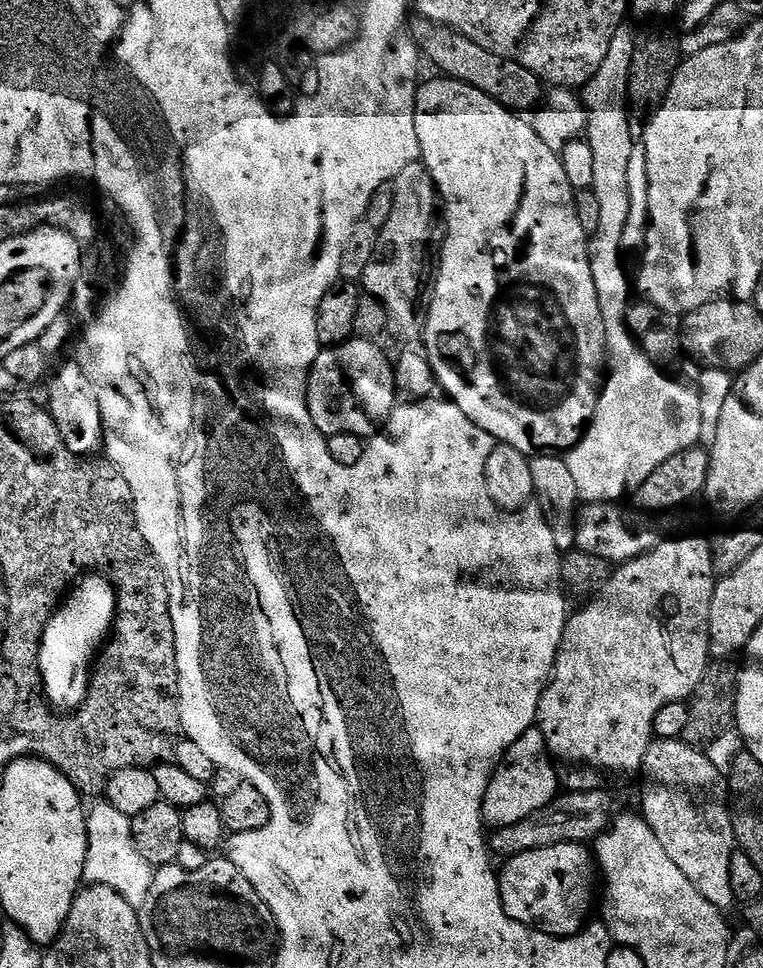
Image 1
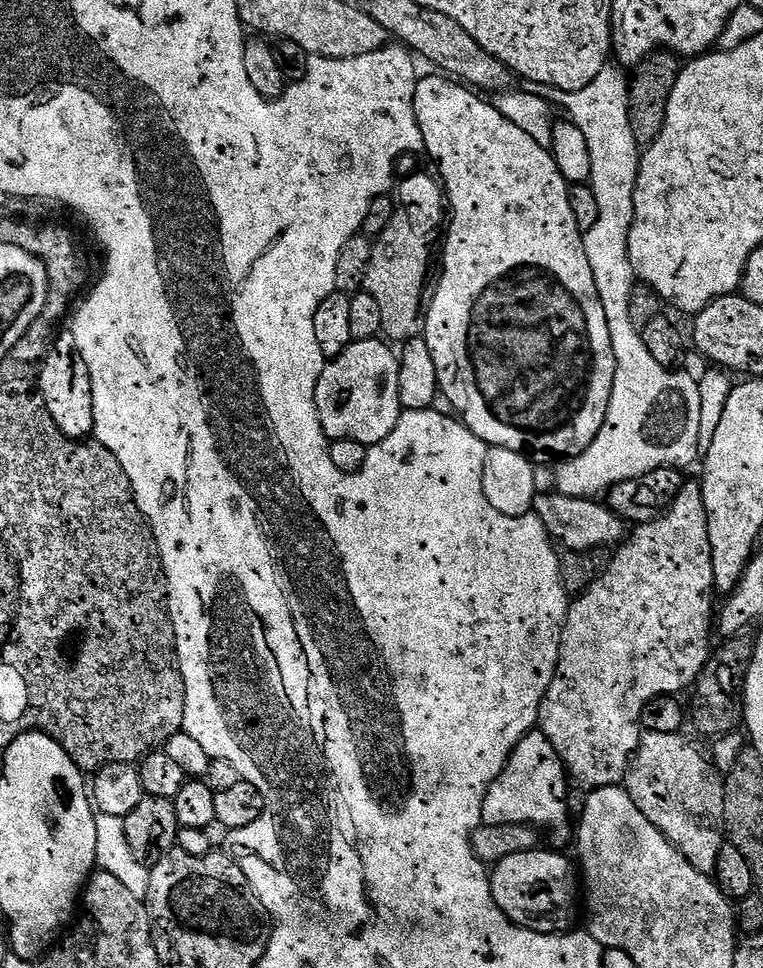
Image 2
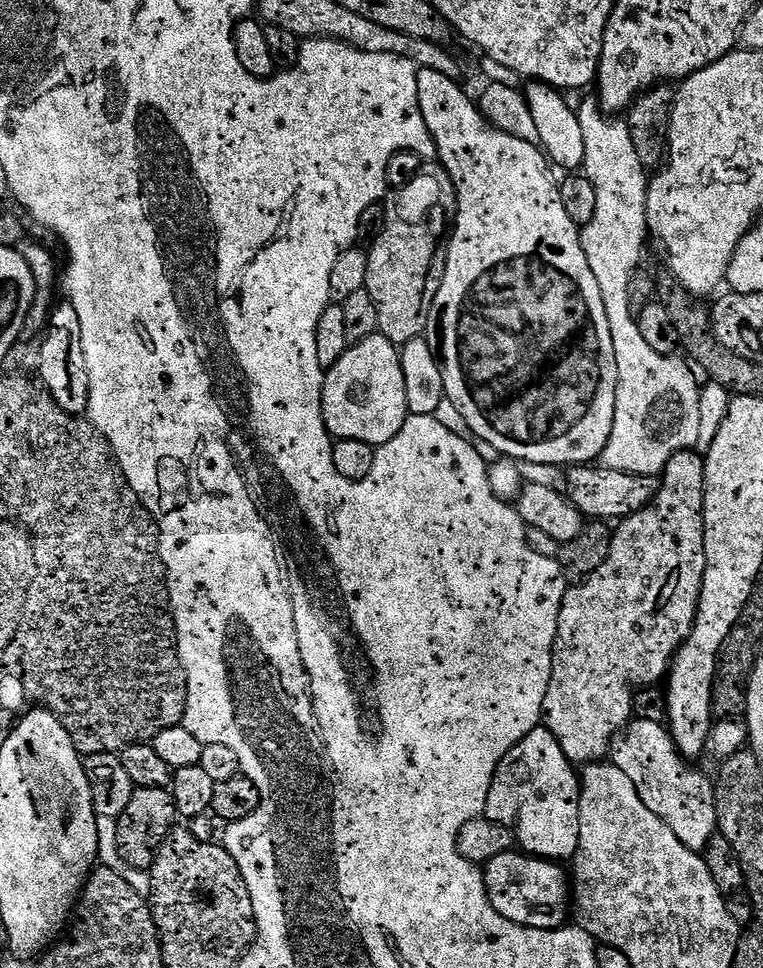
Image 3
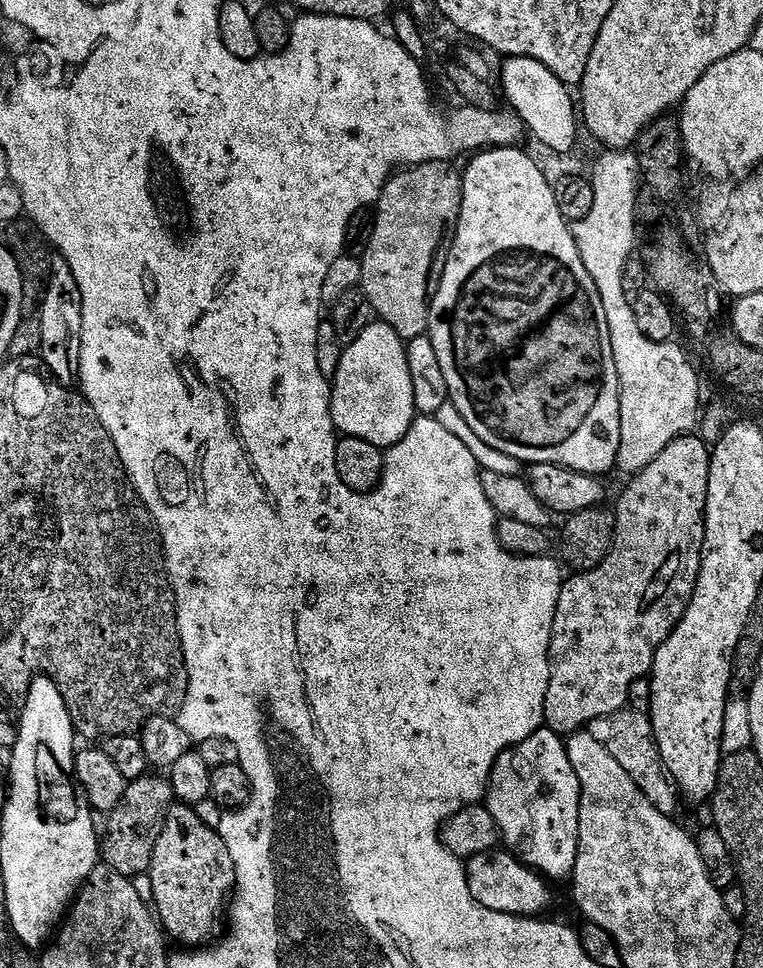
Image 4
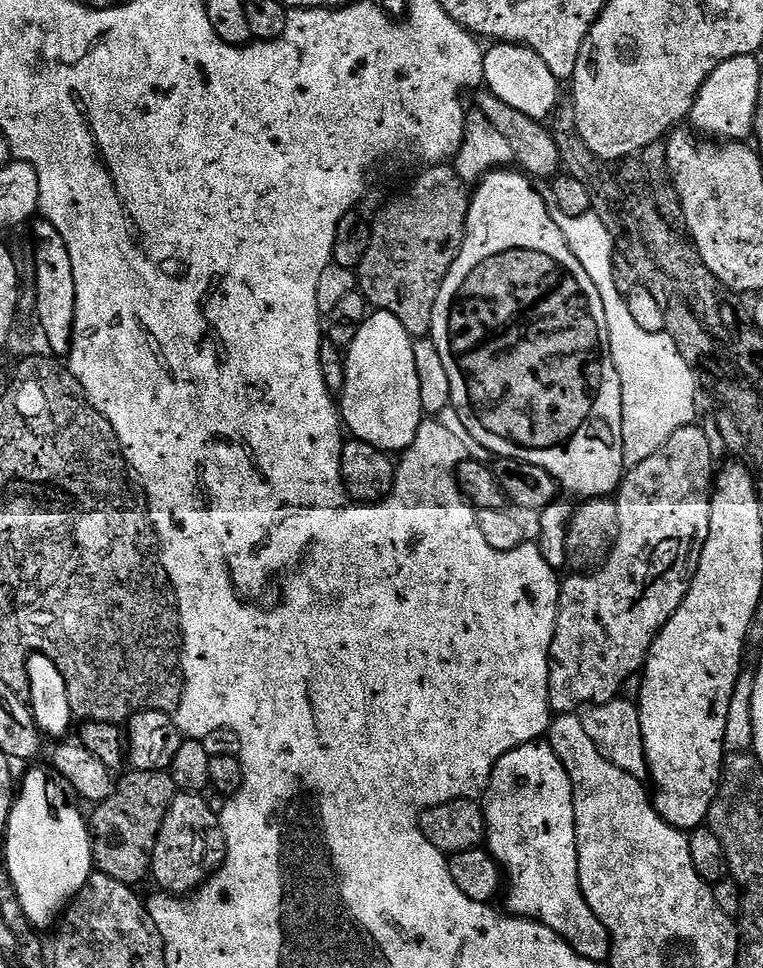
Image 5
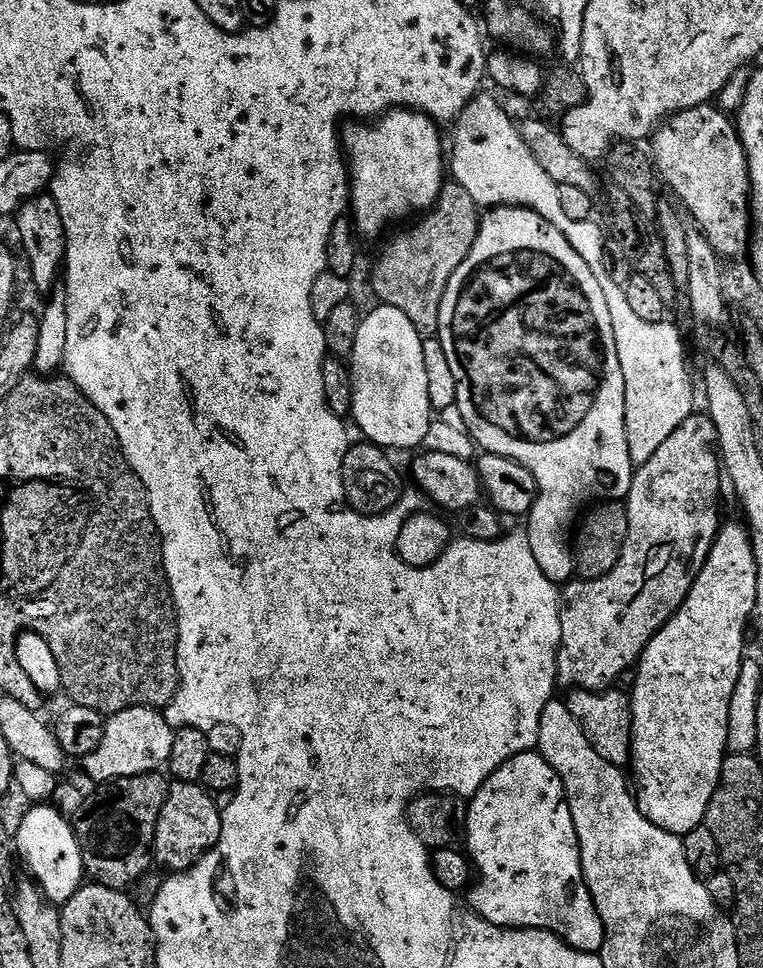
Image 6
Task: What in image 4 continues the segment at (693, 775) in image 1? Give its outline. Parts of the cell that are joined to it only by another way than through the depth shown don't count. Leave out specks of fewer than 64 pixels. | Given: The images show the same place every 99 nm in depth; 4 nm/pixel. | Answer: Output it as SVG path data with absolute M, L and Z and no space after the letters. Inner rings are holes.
M621 710L598 718L586 729L596 741L602 742L610 755L618 761L618 766L634 778L638 790L646 794L646 798L664 816L675 817L676 807L682 804L682 797L672 782L667 768L664 766L664 759L660 757L660 751L654 738L652 729L652 717L649 714L638 714L631 710Z

